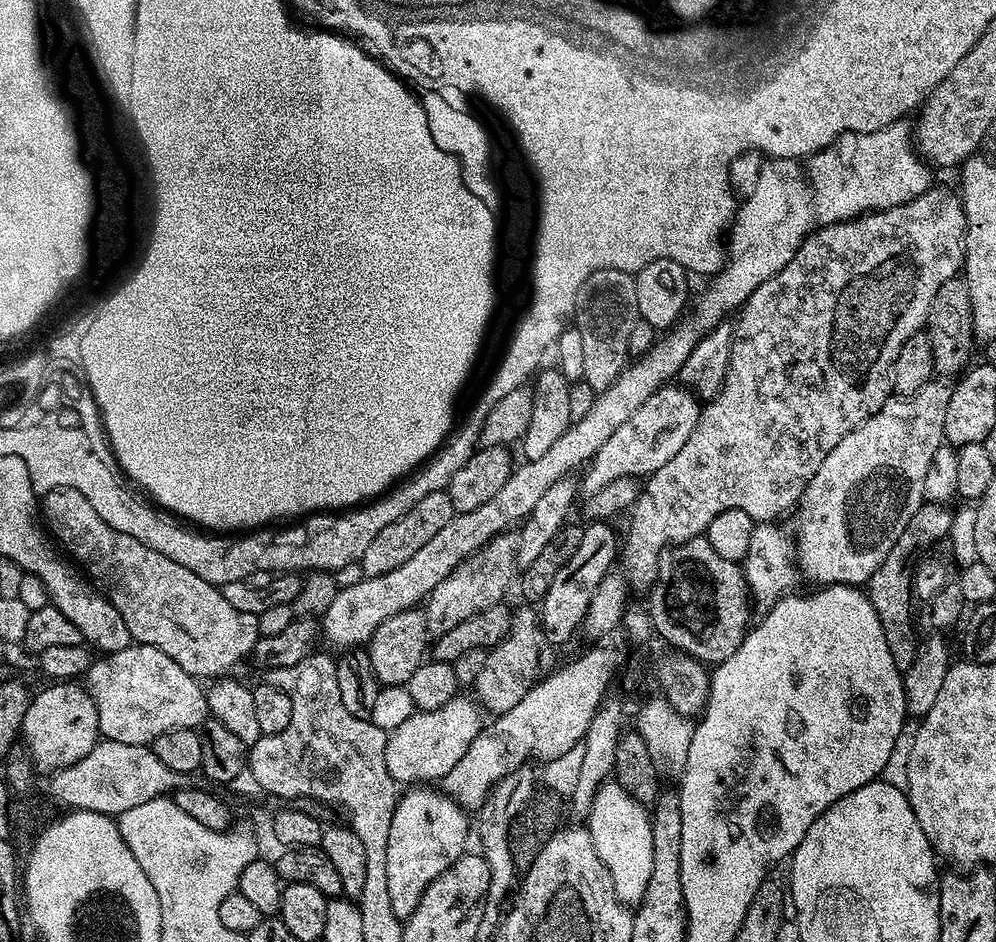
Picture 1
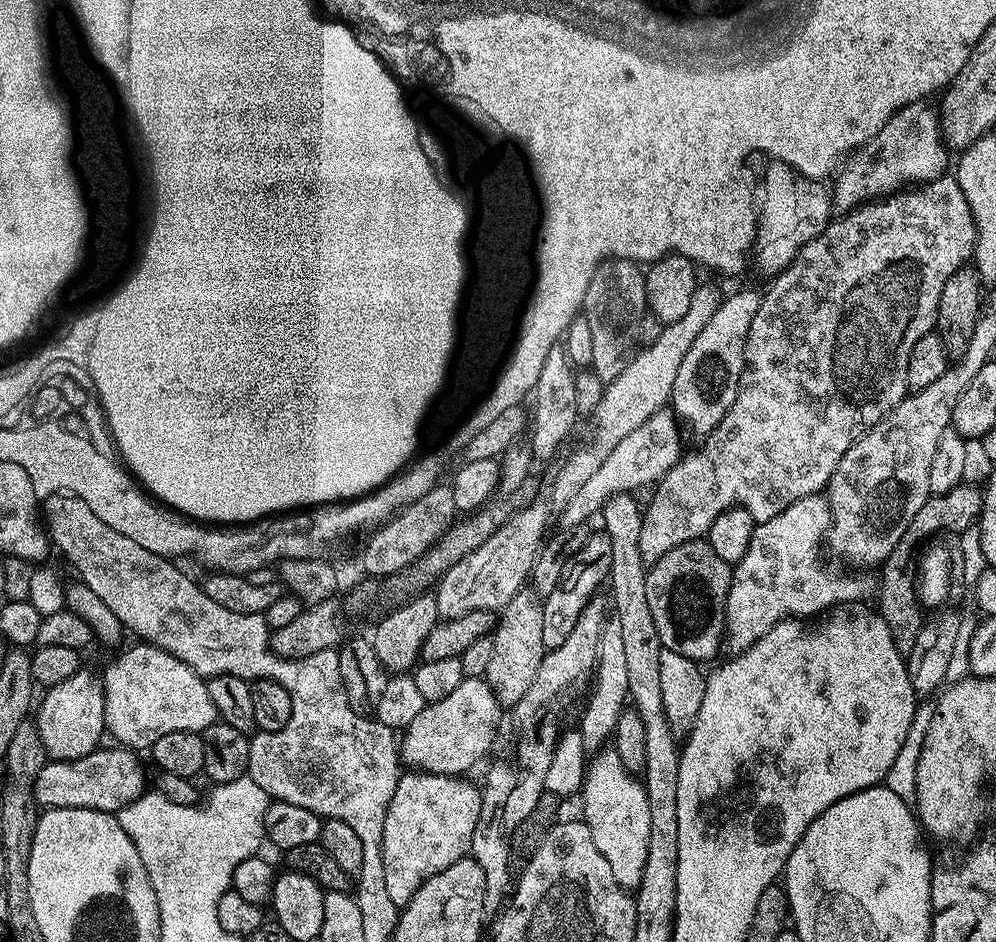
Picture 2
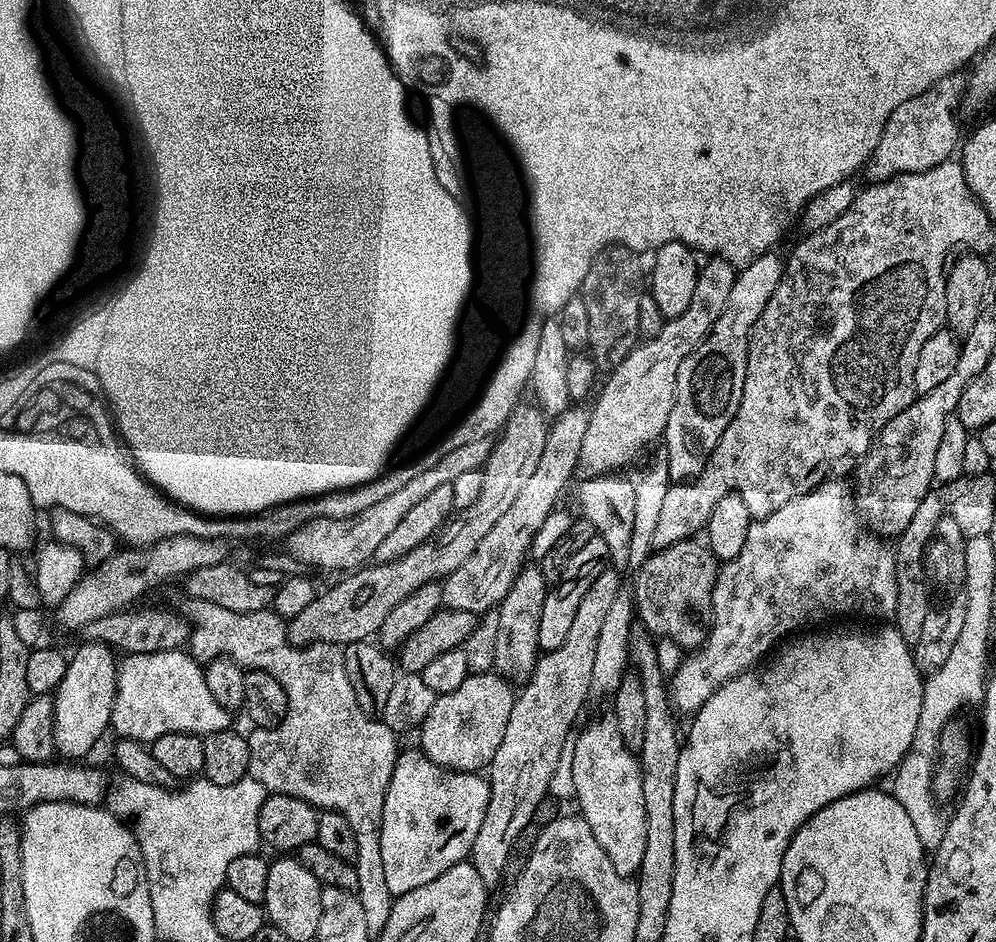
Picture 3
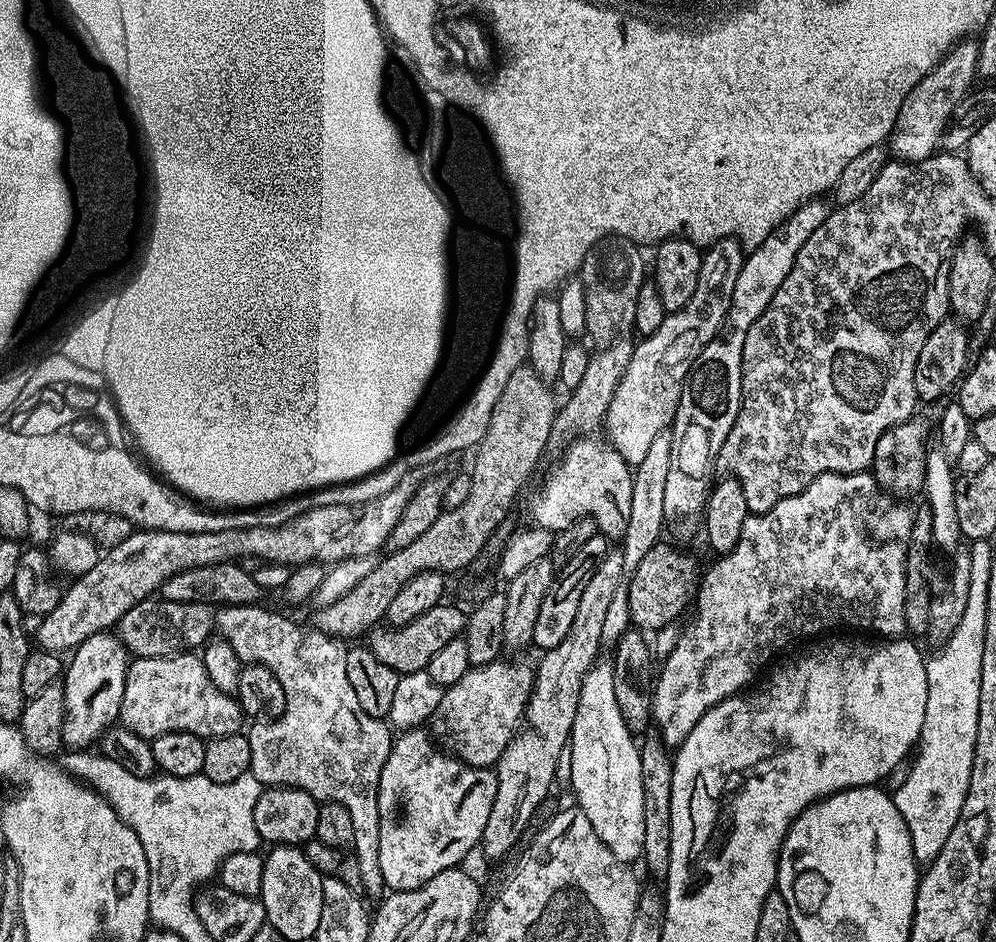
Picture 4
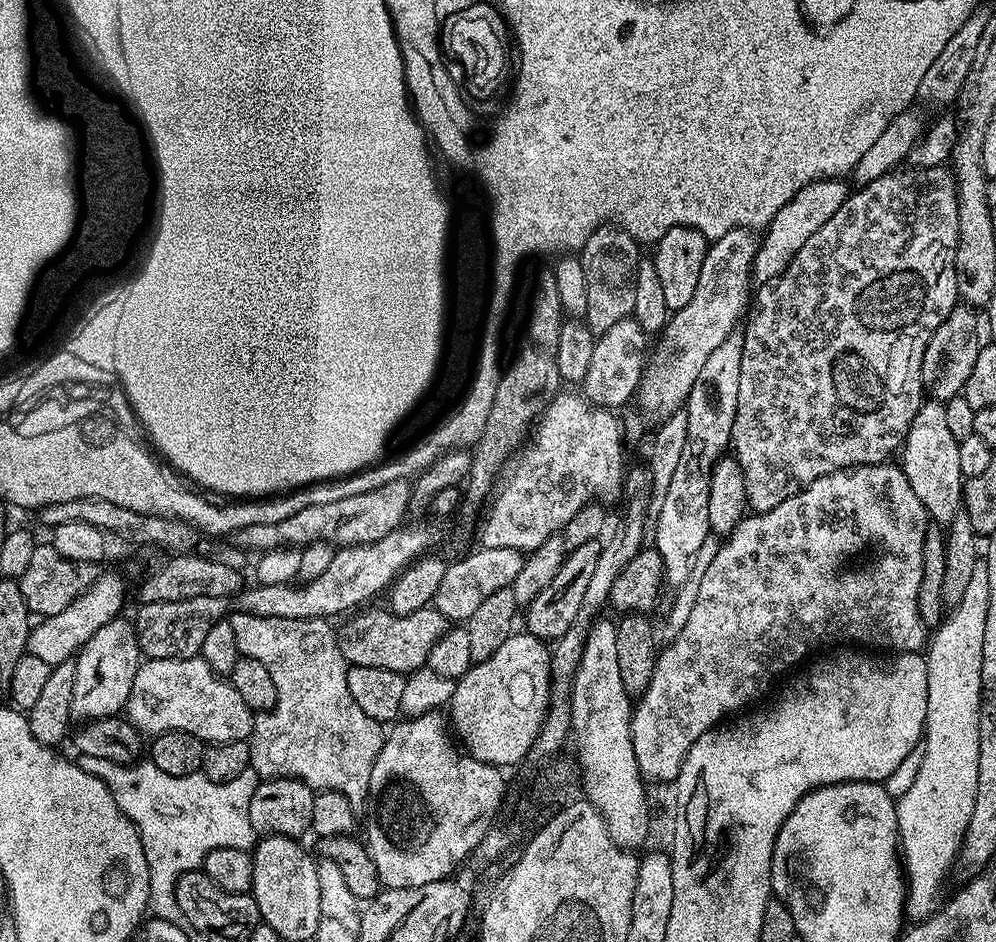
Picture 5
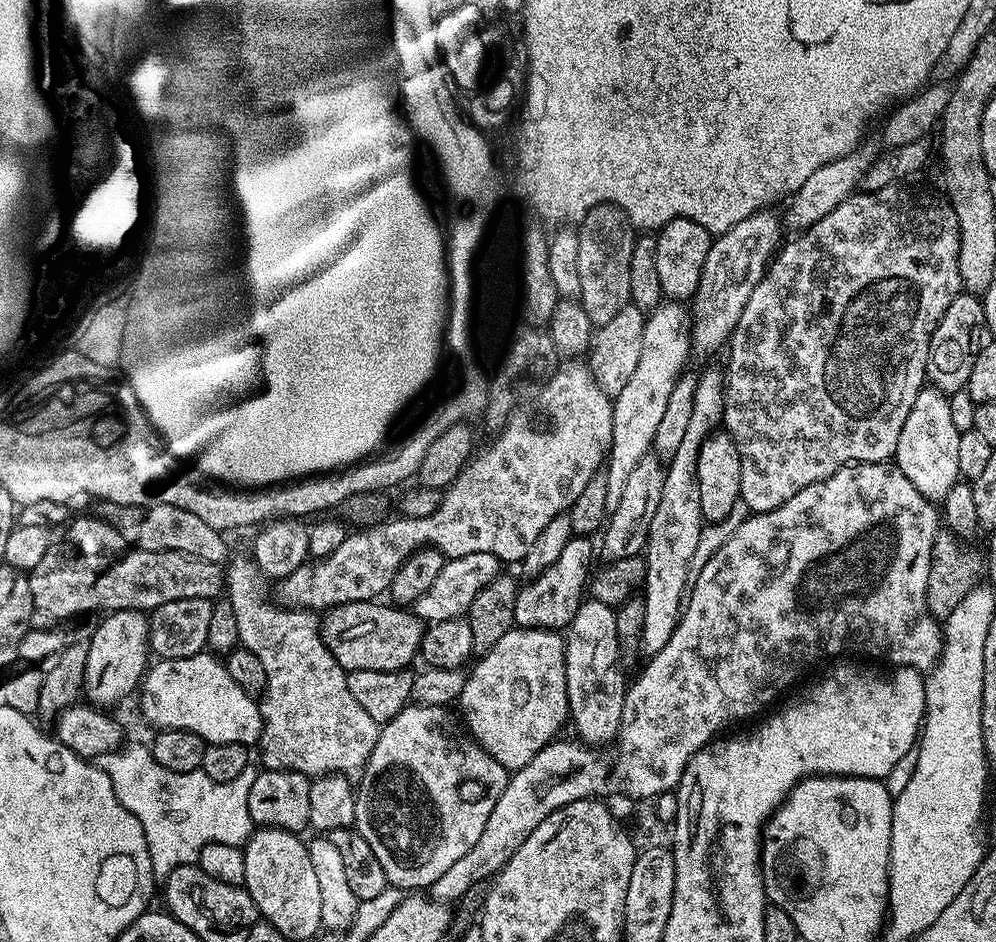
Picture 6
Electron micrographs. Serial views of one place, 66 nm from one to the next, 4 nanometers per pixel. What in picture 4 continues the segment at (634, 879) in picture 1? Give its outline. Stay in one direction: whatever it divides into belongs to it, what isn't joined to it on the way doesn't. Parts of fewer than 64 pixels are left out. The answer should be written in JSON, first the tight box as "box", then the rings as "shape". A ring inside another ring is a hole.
{"box":[566,659,646,866],"shape":[[[597,659],[592,668],[582,680],[581,693],[578,696],[577,714],[574,715],[574,724],[570,747],[567,749],[566,755],[570,758],[570,774],[568,780],[572,784],[572,792],[576,795],[575,803],[580,811],[586,814],[586,818],[590,818],[590,826],[594,826],[594,834],[598,834],[598,838],[602,838],[602,842],[606,842],[606,850],[610,850],[610,854],[614,854],[614,858],[618,858],[618,862],[629,866],[635,865],[635,860],[639,861],[644,854],[644,843],[646,842],[646,802],[642,794],[642,758],[640,757],[641,745],[636,744],[637,737],[626,726],[626,722],[622,718],[622,710],[618,710],[618,701],[614,695],[614,670],[611,663],[607,659]]]}

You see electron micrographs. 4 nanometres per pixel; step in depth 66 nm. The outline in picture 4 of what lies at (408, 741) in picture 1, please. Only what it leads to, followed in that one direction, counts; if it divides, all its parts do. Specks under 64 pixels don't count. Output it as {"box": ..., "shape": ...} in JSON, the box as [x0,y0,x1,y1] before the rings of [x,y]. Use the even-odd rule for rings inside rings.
{"box":[430,658,533,768],"shape":[[[507,658],[469,668],[466,674],[462,674],[462,678],[458,678],[458,682],[444,688],[442,702],[438,702],[438,710],[434,710],[430,721],[431,735],[435,737],[443,751],[455,756],[464,764],[475,768],[492,768],[521,727],[531,697],[533,675],[532,664],[523,664],[520,660]]]}

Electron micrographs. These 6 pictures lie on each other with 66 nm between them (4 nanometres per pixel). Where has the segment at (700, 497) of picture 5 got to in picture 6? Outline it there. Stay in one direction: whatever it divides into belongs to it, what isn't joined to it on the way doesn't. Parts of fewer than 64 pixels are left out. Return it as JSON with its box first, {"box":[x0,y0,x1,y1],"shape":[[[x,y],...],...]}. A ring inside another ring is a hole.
{"box":[640,372,725,658],"shape":[[[708,372],[696,385],[694,410],[690,413],[690,426],[678,445],[678,454],[667,461],[665,485],[658,510],[650,521],[647,544],[644,545],[644,582],[642,595],[646,606],[646,619],[642,621],[640,651],[650,658],[670,642],[676,623],[680,621],[682,605],[686,600],[686,589],[690,584],[693,571],[692,560],[697,559],[696,551],[700,541],[700,530],[706,521],[698,502],[698,478],[696,463],[698,450],[707,436],[721,427],[724,418],[724,381],[725,373]],[[692,568],[692,569],[691,569]],[[688,571],[689,576],[688,576]]]}

